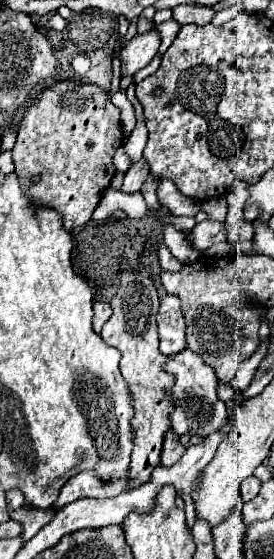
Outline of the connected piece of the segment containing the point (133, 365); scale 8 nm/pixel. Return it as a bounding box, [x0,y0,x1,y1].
[102,267,174,487]

